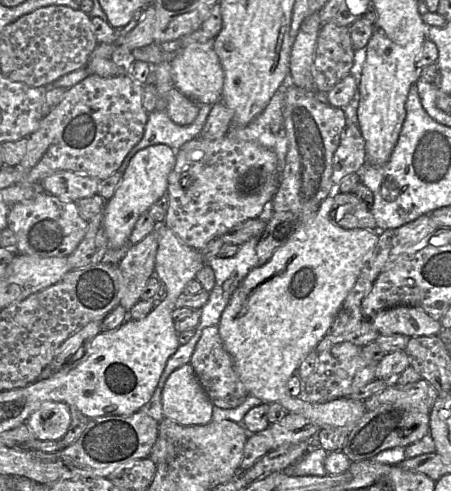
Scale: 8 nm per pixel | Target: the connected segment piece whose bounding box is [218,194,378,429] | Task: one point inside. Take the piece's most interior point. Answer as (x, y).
(279, 313)

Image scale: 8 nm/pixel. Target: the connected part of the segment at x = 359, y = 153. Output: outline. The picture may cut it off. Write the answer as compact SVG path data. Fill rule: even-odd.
M346 124L333 156L331 180L334 189L343 177L357 172L365 163L365 144L360 129L355 124Z

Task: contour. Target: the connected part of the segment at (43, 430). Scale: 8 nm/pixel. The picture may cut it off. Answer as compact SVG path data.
M44 402L28 417L26 424L39 440L61 440L71 424L69 405L64 402Z

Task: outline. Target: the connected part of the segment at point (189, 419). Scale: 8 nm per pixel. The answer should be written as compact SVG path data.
M190 363L174 370L162 390L165 418L181 425L205 425L213 420L213 403Z

